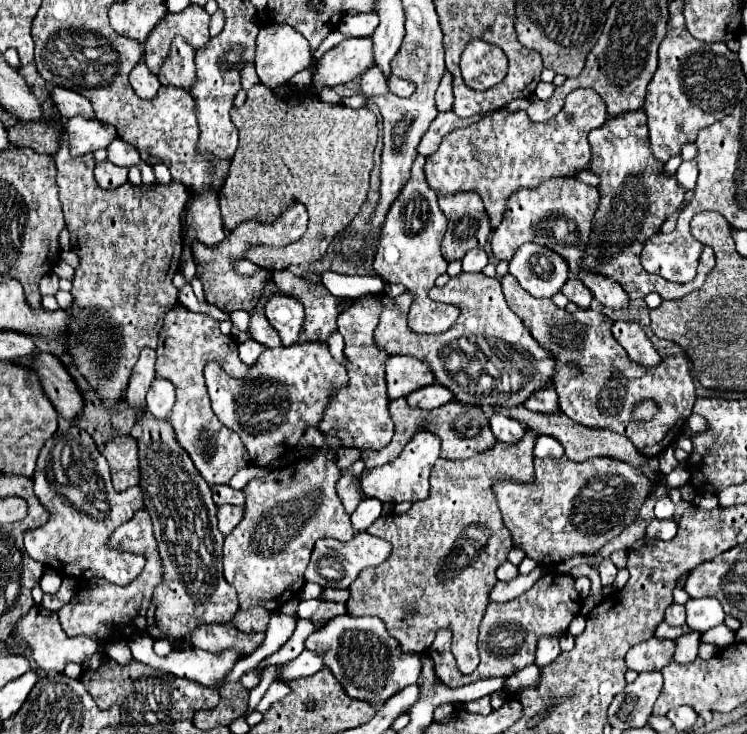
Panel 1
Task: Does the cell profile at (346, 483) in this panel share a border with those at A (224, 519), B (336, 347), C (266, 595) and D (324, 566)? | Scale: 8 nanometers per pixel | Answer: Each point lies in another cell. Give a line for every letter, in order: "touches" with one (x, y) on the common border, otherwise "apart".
A: apart
B: apart
C: touches (339, 497)
D: apart

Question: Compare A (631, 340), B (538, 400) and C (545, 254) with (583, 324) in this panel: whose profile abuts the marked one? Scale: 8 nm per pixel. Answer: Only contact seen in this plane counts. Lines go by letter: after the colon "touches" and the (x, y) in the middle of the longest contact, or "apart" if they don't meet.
A: touches (628, 354)
B: touches (557, 397)
C: touches (525, 289)

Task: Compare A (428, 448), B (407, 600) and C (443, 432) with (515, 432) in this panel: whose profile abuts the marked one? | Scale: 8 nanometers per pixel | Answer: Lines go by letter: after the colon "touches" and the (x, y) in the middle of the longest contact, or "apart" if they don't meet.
A: apart
B: touches (514, 442)
C: touches (490, 427)

